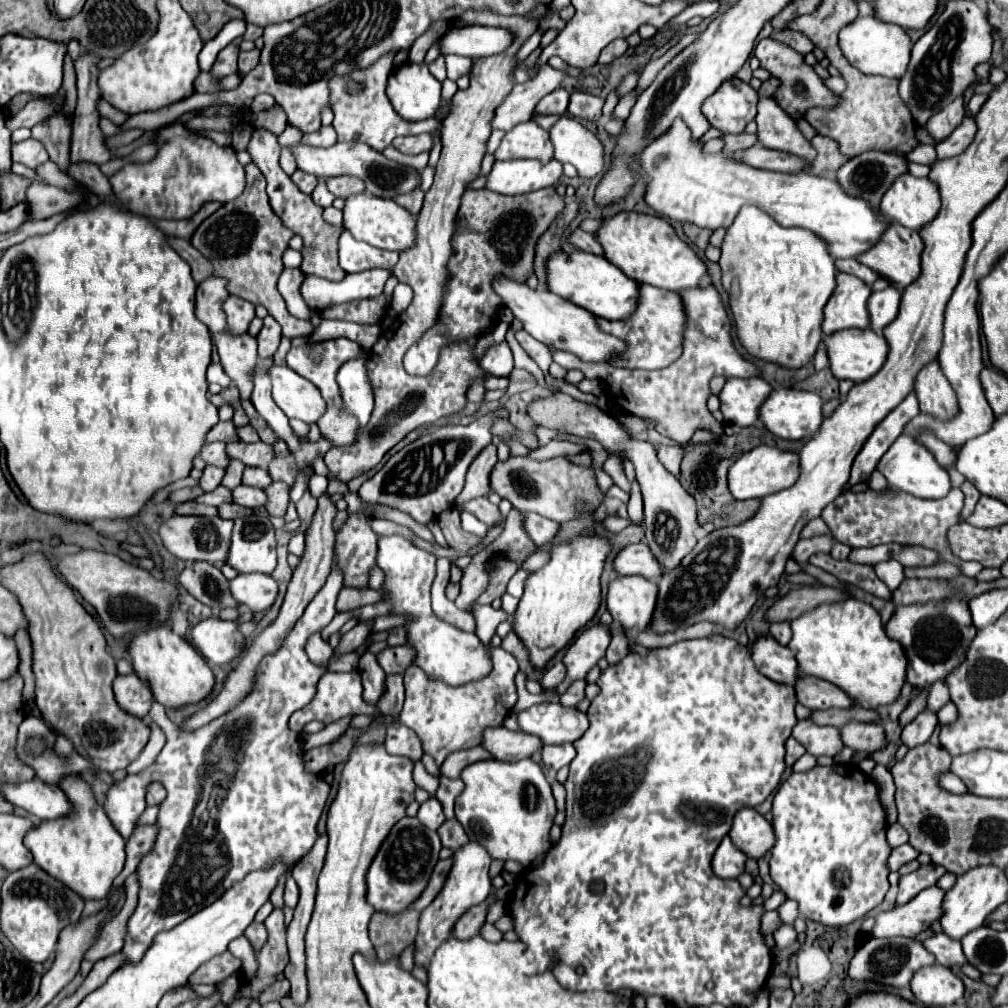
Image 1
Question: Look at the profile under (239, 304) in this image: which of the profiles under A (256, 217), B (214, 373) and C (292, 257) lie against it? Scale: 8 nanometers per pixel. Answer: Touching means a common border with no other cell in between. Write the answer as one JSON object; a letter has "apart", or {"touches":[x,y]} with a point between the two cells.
{"A":{"touches":[243,298]},"B":"apart","C":"apart"}

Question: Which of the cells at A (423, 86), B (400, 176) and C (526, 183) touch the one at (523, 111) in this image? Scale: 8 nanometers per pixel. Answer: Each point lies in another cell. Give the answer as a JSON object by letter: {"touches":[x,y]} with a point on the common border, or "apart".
{"A":"apart","B":"apart","C":"apart"}

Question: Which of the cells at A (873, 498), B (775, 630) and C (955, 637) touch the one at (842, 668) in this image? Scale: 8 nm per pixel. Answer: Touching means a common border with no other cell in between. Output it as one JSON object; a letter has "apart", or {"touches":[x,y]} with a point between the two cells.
{"A":"apart","B":{"touches":[791,633]},"C":{"touches":[902,648]}}

